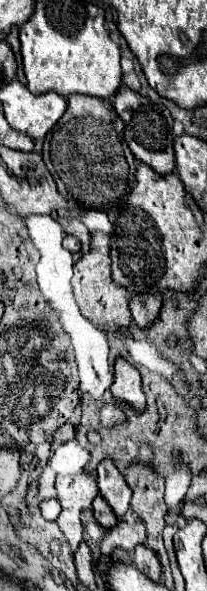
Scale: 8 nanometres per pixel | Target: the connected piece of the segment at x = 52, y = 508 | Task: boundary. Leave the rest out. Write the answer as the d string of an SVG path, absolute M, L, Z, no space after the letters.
M43 500L41 502L41 514L45 516L45 520L57 520L57 516L61 514L61 504L59 500Z

